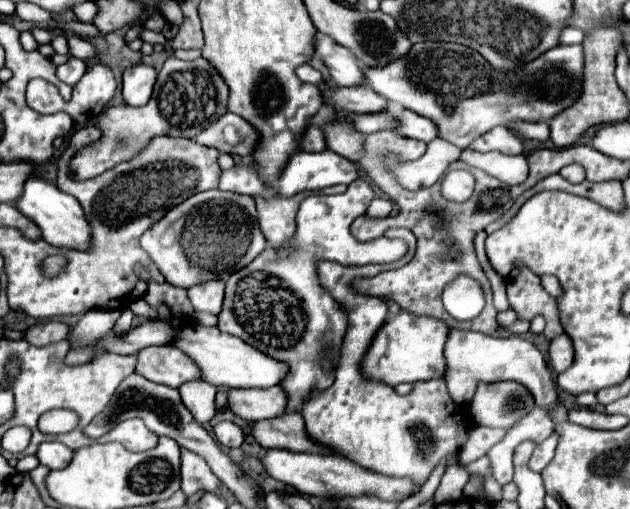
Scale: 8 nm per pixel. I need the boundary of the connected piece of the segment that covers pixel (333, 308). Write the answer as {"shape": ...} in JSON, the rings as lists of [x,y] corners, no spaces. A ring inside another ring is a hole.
{"shape":[[[356,179],[342,195],[310,195],[302,201],[296,215],[296,233],[290,245],[272,249],[266,247],[250,265],[230,275],[226,281],[224,307],[218,315],[218,329],[242,337],[246,343],[264,355],[288,365],[288,377],[282,379],[282,389],[288,395],[286,413],[298,411],[312,391],[324,391],[334,383],[334,363],[340,359],[340,345],[348,327],[348,311],[320,285],[316,263],[336,261],[346,267],[383,264],[400,260],[406,253],[406,243],[400,239],[378,237],[360,243],[350,235],[350,223],[364,215],[374,199],[368,181]]]}

